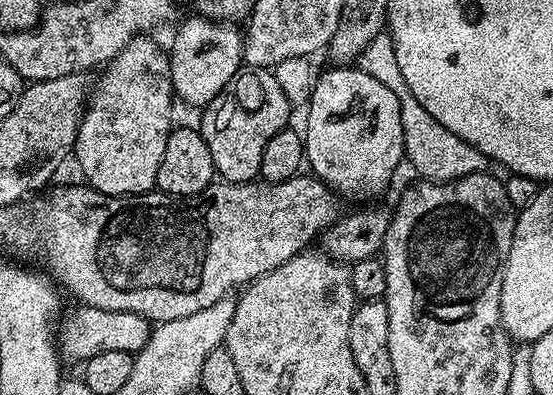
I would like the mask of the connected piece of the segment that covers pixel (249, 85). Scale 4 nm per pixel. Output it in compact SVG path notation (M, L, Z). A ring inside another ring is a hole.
M242 67L200 113L199 131L207 142L207 150L211 150L214 173L230 184L256 181L261 174L263 149L290 123L289 111L287 94L283 94L268 67Z

